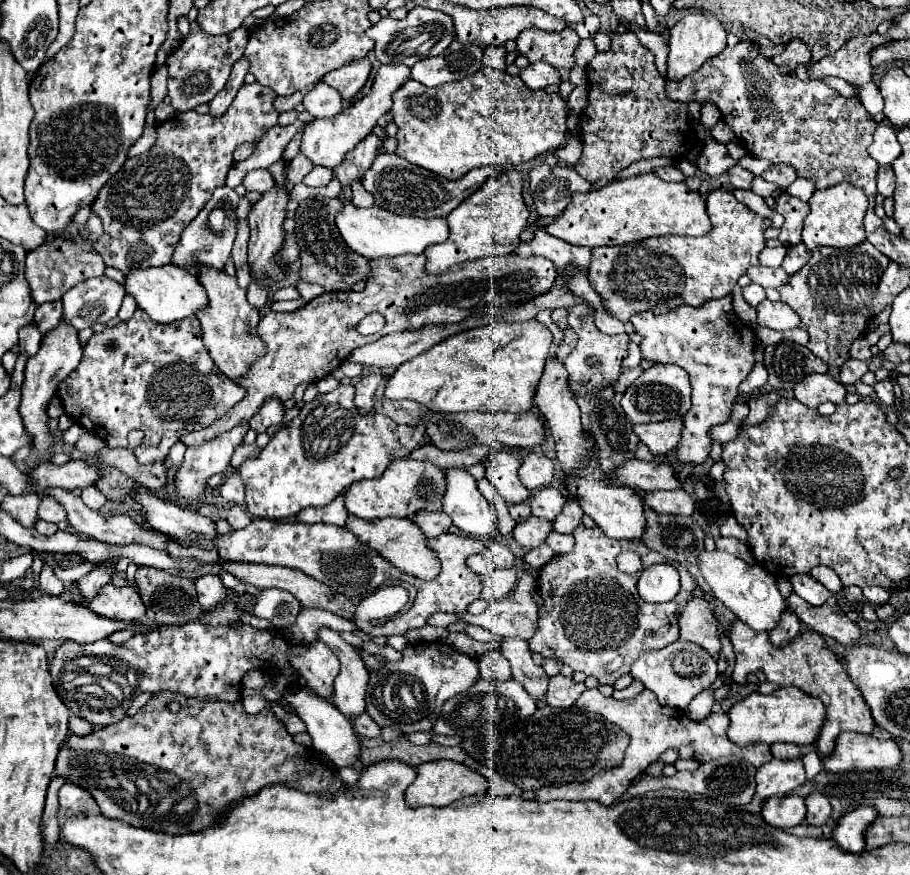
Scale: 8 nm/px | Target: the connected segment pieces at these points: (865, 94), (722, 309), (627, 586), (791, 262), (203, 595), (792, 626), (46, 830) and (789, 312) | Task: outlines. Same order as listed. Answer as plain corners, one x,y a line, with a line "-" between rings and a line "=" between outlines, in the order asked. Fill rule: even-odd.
873,82
857,86
857,98
859,102
865,104
865,110
869,110
873,116
883,112
883,98
879,94
879,88
=
733,294
707,300
701,306
679,306
667,314
641,312
629,320
643,336
641,360
649,364
677,364
685,368
691,382
691,410
683,416
683,432
675,458
681,464
699,466
711,450
709,428
729,420
731,406
739,396
739,384
755,364
755,330
745,326
733,312
=
579,524
573,532
575,538
575,548
569,554
563,556
553,556
539,572
539,580
537,580
537,590
543,598
543,606
539,608
539,618
537,618
537,632
531,636
529,640
529,648
533,654
541,654
543,658
551,658
559,664
567,664
573,670
585,672
587,676
597,678
601,684
615,684
617,678
621,678
623,674
629,674
631,664
637,660
637,656
645,650
657,650
663,648
671,642
675,642
679,638
679,626
677,626
677,618
683,612
687,600
691,600
691,590
695,588
695,580
693,576
687,572
687,568
683,568
677,562
669,562
681,576
681,590
679,594
665,604
651,604
645,602
639,594
637,594
637,580
639,574
623,574
617,570
617,562
615,558
623,552
623,550
633,550
643,558
643,564
661,564
665,562
665,558
653,550
649,550
641,540
611,540
607,538
599,528
587,528
583,524
-
615,656
623,656
625,664
615,672
615,674
607,674
605,672
605,664
611,662
=
805,244
791,246
791,248
787,248
787,256
785,256
781,268
791,276
791,274
799,272
807,264
809,258
811,258
811,252
805,248
=
205,574
195,582
195,588
197,588
197,600
199,604
203,604
203,608
213,608
217,606
219,602
225,600
225,594
227,594
227,588
221,584
219,576
215,574
=
785,610
785,612
783,612
783,618
779,620
779,624
769,632
771,642
773,642
775,646
785,646
789,640
793,640
793,638
799,634
799,628
801,628
799,618
797,618
793,612
=
53,776
49,790
47,790
47,804
45,804
45,812
43,812
43,836
47,844
55,844
59,840
59,822
57,822
57,810
59,810
59,802
57,802
57,792
63,784
63,776
=
763,300
757,306
757,322
761,326
767,326
767,328
773,328
773,330
793,330
793,328
799,328
801,318
785,302

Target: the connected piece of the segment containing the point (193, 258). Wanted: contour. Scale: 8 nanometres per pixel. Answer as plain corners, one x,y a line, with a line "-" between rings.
211,198
207,204
205,204
205,208
197,214
197,218
185,228
185,232
183,232
183,236
181,236
181,240
179,240
179,246
175,248
175,254
173,254
173,264
177,264
177,266
181,266
181,268
187,268
189,272
193,272
195,274
195,264
197,264
197,260
199,262
207,262
207,264
211,264
211,266
215,266
217,270
223,270
223,266
225,266
225,262
227,262
227,258
231,256
231,246
233,246
233,240
235,240
235,218
231,216
231,212
225,212
225,222
223,222
223,230
221,232
217,232
217,230
213,230
211,226
209,226
209,214
211,214
211,210
215,210
215,208
221,208
221,210
225,210
223,206
223,202
227,202
225,198

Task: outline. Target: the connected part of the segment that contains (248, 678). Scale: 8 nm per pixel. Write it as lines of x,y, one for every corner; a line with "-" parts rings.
251,670
251,672
247,672
247,674
243,676
241,686
243,686
243,688
261,690
261,688
265,686
265,682
267,682
267,678
265,678
265,674
263,674
263,672
259,672
259,670

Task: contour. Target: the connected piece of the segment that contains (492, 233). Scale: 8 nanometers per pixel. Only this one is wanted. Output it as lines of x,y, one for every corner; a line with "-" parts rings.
515,168
489,178
477,192
473,192
449,216
449,238
443,244
431,244
425,250
427,272
441,274
455,264
477,260
485,256
507,256
519,246
519,236
529,220
529,210
523,202
523,178

